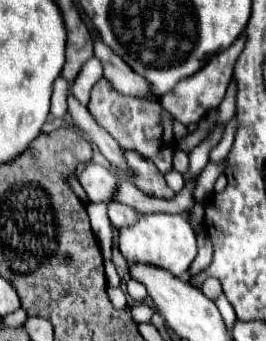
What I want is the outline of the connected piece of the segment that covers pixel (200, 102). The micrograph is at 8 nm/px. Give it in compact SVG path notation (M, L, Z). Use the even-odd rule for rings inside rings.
M241 34L235 44L231 44L231 48L211 56L211 60L191 78L187 80L181 80L171 92L167 92L163 98L161 98L161 104L173 114L175 120L183 122L183 124L195 124L201 120L201 116L209 110L209 108L215 108L221 104L223 96L225 96L225 90L227 90L227 84L233 76L233 68L235 68L235 62L239 58L239 54L243 52L243 44L247 42L247 34Z

